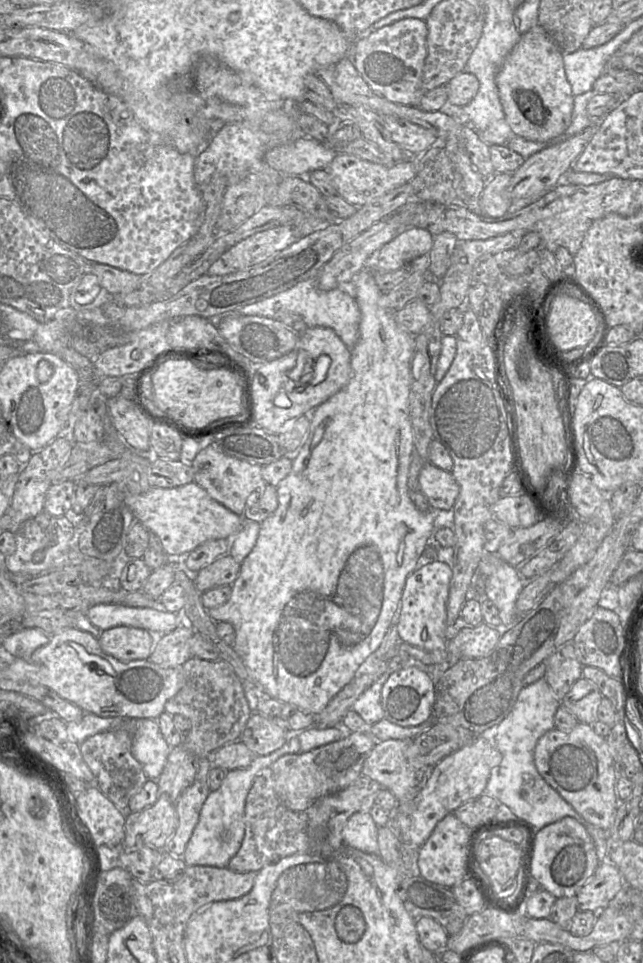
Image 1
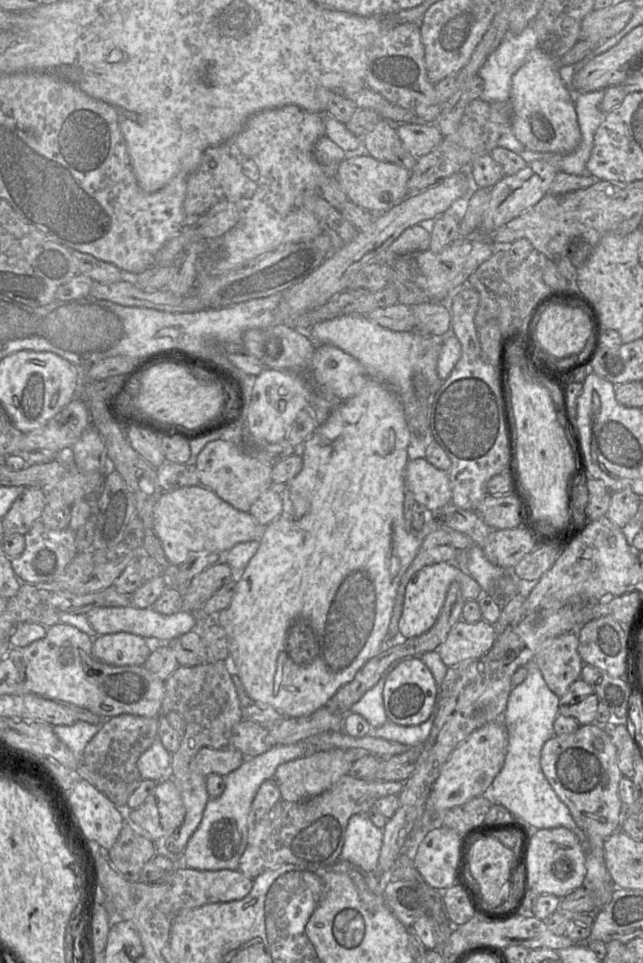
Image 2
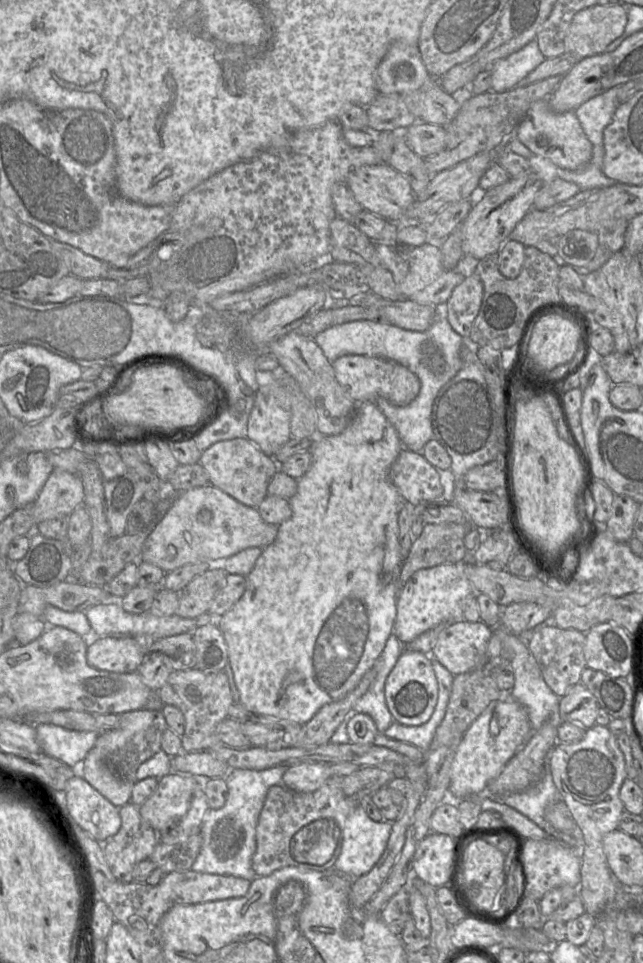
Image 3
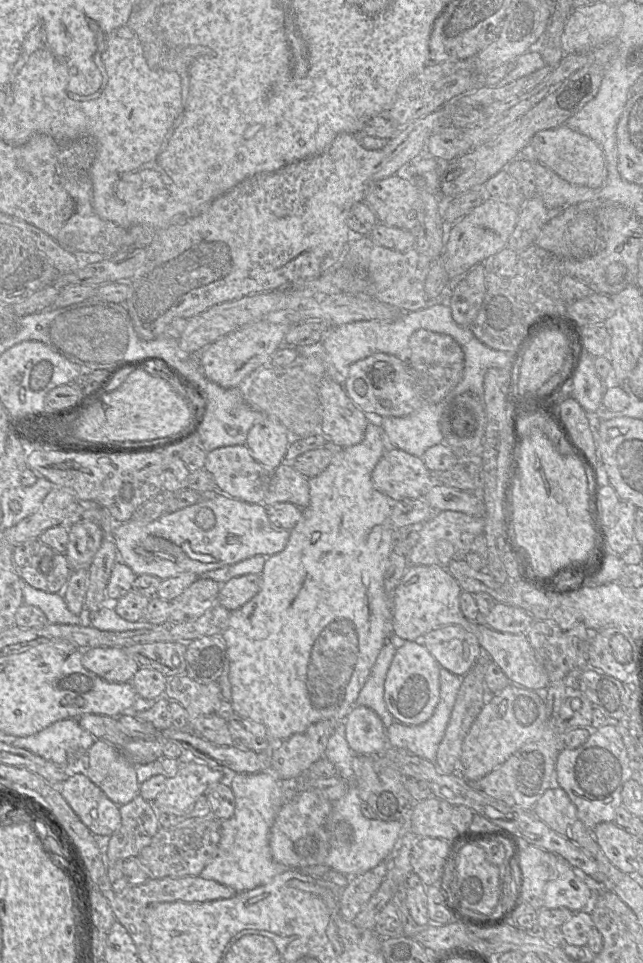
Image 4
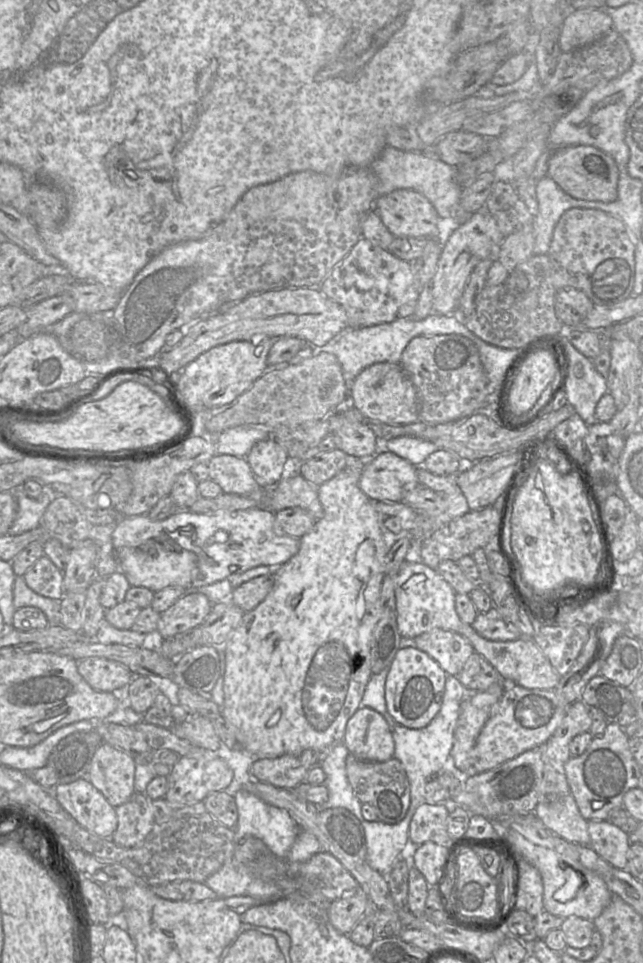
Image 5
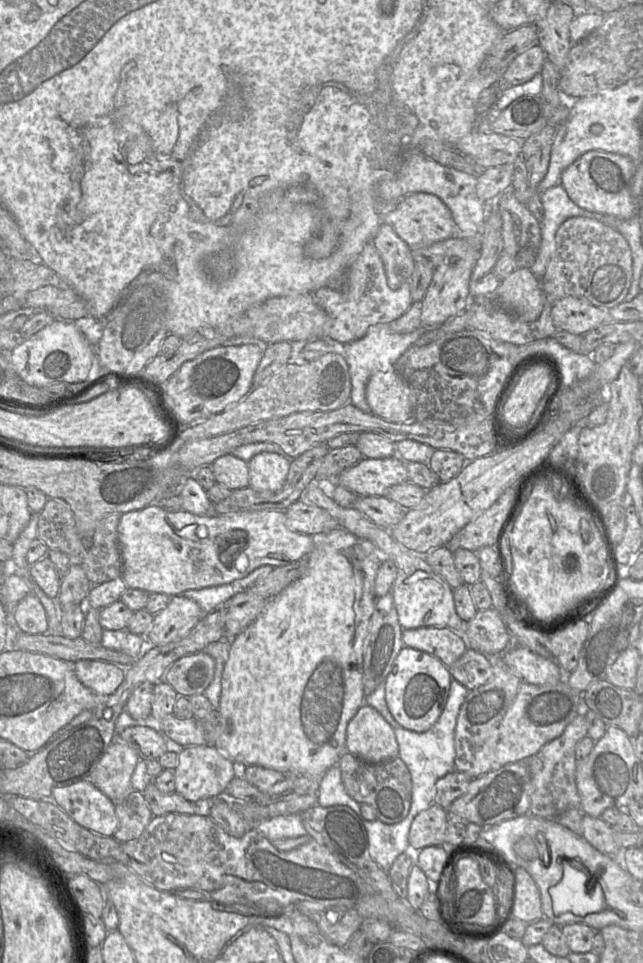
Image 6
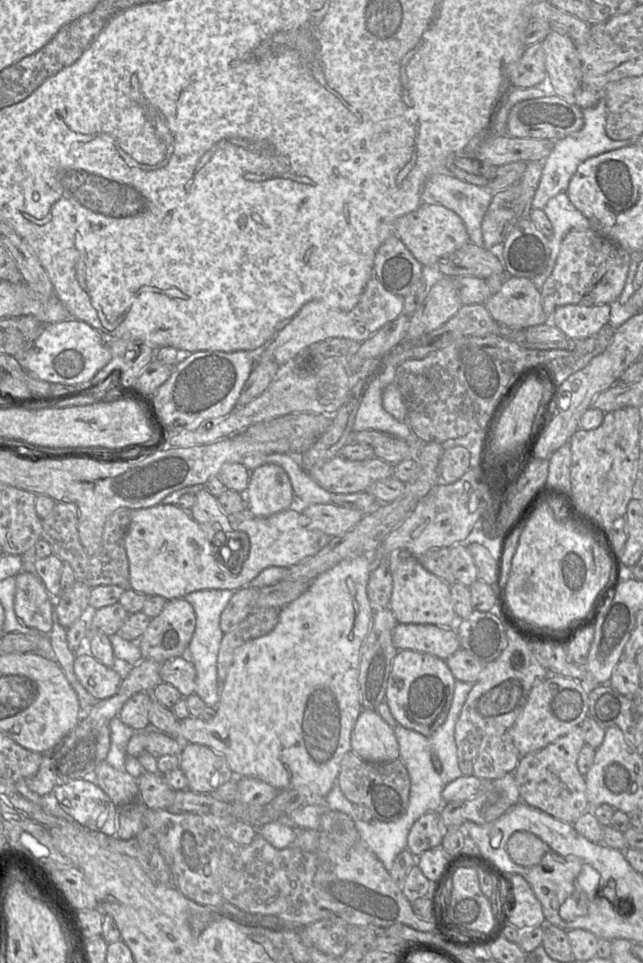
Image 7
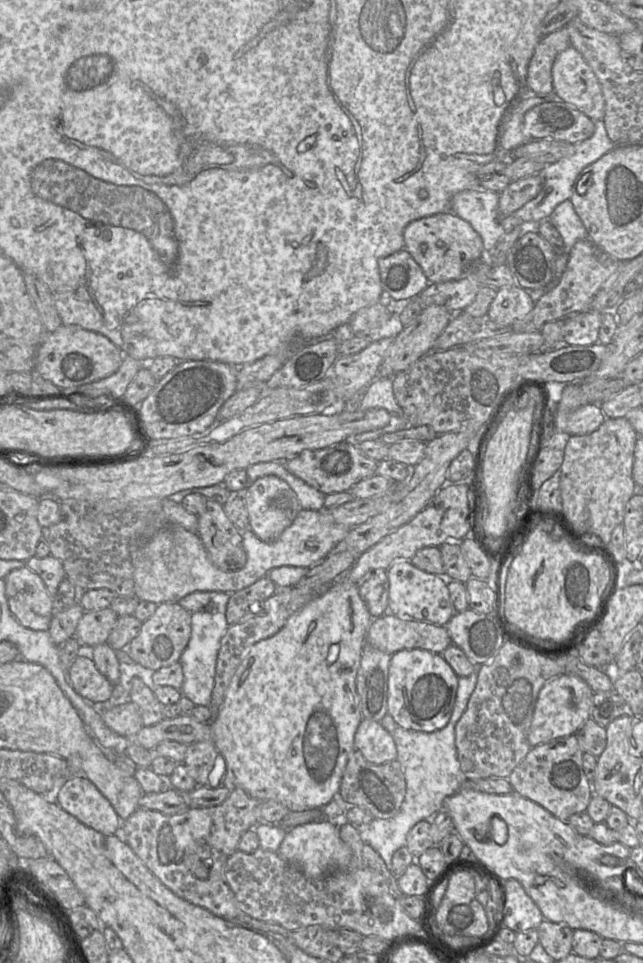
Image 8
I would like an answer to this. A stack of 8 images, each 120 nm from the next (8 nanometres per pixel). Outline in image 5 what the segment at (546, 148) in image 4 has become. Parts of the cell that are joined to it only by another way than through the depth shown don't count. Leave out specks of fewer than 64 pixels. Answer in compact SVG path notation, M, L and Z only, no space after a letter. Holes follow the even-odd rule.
M575 145L555 150L549 159L548 175L576 199L609 203L618 197L617 164L609 154L594 146Z

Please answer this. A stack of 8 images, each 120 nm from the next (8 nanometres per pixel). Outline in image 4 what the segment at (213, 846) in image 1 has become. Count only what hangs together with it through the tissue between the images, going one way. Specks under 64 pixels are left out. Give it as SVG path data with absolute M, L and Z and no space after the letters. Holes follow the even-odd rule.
M271 771L235 774L226 780L235 797L234 813L228 819L219 820L220 841L216 854L199 876L239 893L264 885L289 869L273 858L269 845L271 827L285 802L285 783Z

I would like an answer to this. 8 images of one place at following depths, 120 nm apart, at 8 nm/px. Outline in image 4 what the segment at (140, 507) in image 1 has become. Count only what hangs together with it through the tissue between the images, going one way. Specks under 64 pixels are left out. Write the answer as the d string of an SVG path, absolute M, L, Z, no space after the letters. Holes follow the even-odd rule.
M215 490L210 497L199 503L164 514L148 524L134 521L117 523L113 531L113 540L117 548L118 559L128 565L137 576L151 574L164 580L183 572L192 572L200 576L204 572L228 567L255 555L276 554L285 548L289 535L289 530L274 528L270 524L263 503L246 503Z

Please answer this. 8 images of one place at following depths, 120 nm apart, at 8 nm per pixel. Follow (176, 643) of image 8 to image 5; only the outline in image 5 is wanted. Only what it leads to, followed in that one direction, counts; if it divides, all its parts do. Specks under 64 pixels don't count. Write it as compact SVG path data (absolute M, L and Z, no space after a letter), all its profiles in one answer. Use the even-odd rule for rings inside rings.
M202 593L184 594L161 614L155 637L165 640L198 627L212 607L213 604Z

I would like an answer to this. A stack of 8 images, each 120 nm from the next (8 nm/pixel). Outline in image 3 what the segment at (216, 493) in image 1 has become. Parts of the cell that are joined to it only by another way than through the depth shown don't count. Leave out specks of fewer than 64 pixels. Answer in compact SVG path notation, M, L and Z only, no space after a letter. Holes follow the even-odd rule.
M234 438L214 443L202 451L198 463L206 471L209 484L224 491L242 504L255 508L268 495L268 484L279 469L279 465L273 457L264 454L247 438Z

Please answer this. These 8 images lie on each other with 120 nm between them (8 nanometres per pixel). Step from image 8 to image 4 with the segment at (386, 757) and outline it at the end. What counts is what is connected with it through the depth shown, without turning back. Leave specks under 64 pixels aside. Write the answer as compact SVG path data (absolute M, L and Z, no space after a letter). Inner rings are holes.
M355 705L344 724L345 738L356 755L377 755L390 747L386 728L372 709Z

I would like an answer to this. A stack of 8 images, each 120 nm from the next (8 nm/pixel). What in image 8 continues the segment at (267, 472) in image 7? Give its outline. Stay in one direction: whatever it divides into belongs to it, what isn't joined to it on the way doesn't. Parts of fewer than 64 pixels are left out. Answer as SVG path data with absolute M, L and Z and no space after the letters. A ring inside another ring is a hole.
M264 476L257 479L244 490L242 497L246 505L250 529L266 543L276 541L302 510L296 493L277 476Z

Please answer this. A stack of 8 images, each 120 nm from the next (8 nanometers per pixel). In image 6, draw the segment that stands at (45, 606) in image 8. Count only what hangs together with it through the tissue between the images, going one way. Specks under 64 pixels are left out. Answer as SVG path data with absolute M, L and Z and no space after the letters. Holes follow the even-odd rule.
M29 593L20 600L14 618L20 632L23 633L45 634L48 629L45 608L34 593Z

